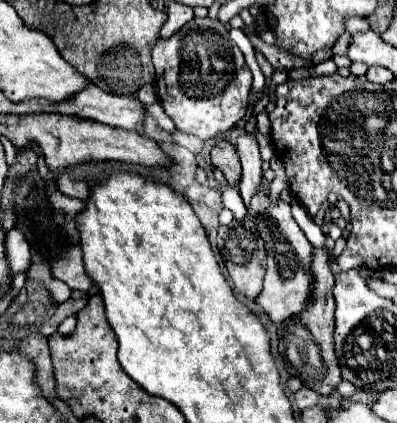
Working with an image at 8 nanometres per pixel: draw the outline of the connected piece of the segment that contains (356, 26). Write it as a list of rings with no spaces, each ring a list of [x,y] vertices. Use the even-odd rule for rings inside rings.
[[[349,18],[346,20],[346,31],[351,35],[355,33],[365,33],[370,29],[370,25],[367,19],[363,18]]]

